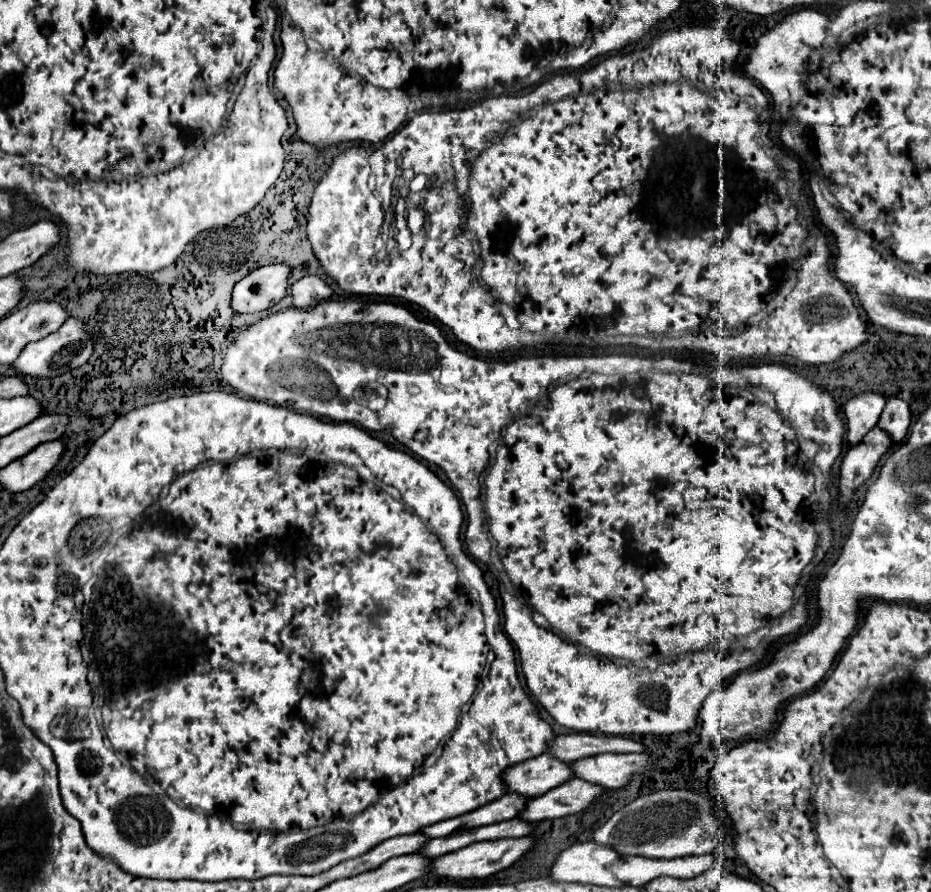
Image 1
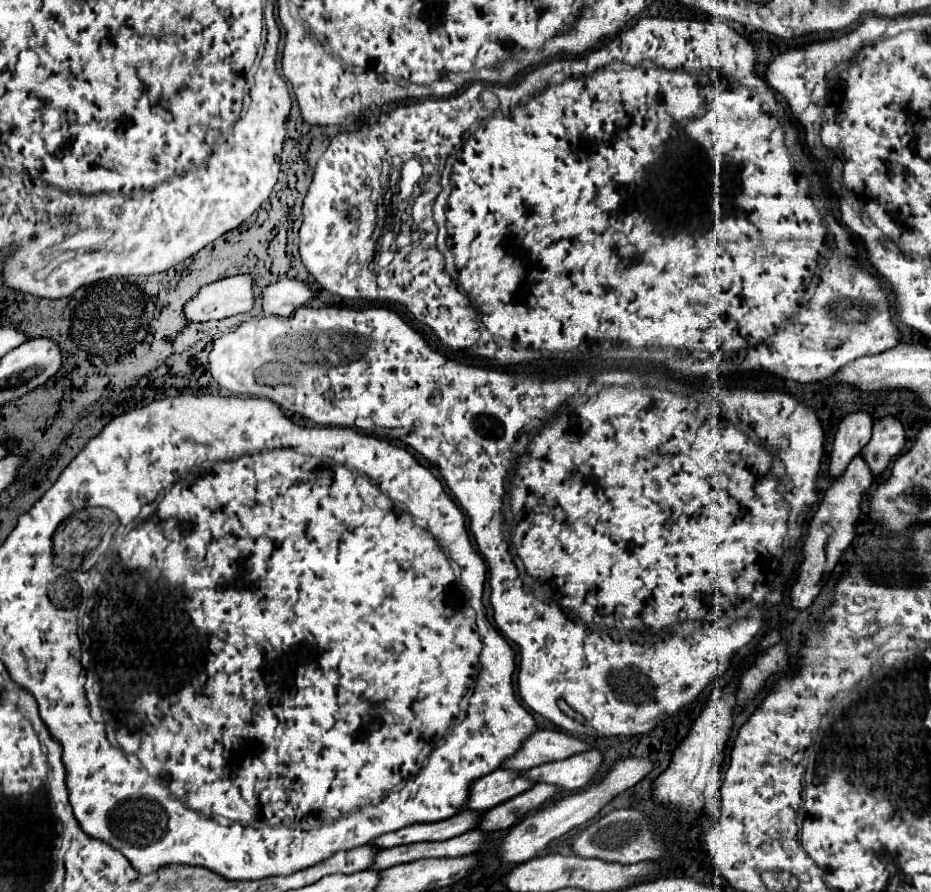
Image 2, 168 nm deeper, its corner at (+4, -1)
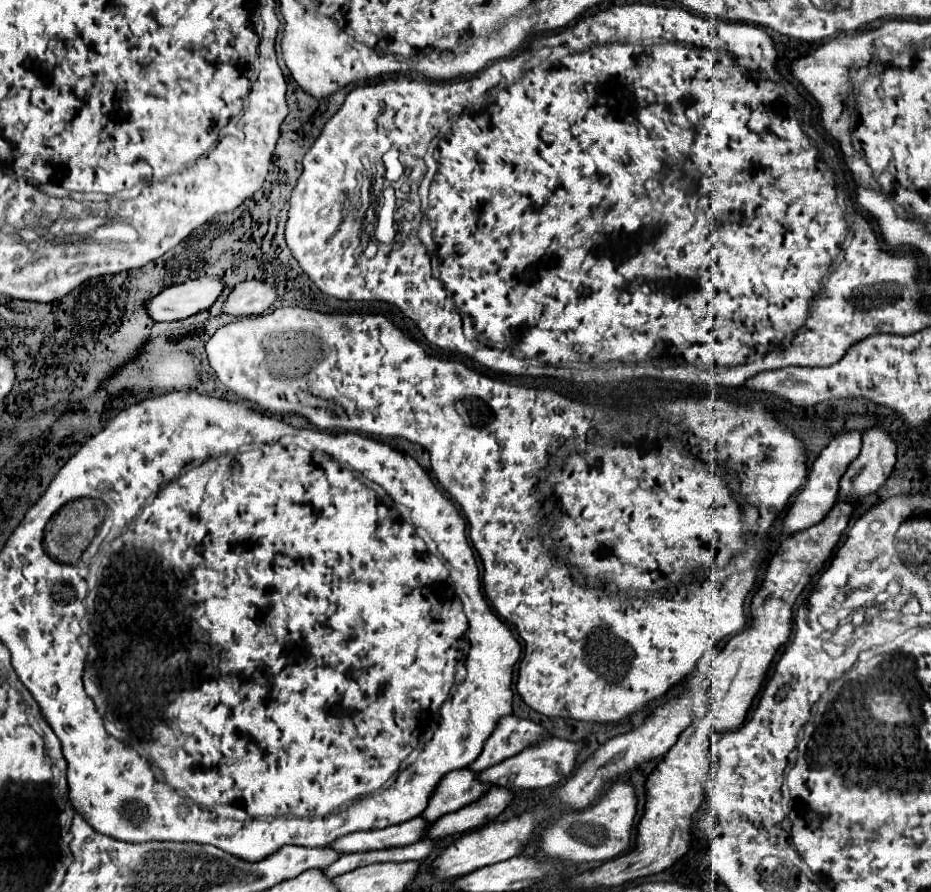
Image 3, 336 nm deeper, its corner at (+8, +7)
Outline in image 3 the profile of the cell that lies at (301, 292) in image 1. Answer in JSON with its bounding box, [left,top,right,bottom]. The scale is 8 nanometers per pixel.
[223,281,279,317]

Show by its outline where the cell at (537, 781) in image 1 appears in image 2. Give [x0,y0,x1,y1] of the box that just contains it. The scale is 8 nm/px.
[467,769,535,811]

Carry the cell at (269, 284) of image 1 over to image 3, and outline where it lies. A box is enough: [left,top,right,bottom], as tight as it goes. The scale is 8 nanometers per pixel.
[147,277,223,321]

